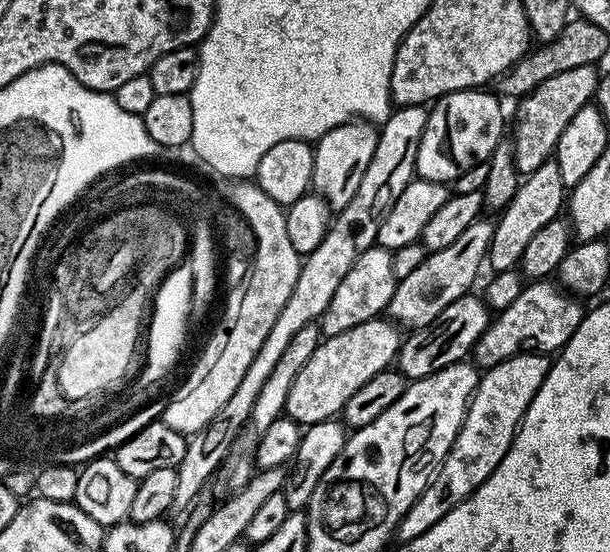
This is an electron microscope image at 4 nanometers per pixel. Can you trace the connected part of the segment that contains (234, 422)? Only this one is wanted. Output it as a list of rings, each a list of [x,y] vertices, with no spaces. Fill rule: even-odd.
[[[400,106],[391,113],[388,121],[381,123],[376,152],[372,152],[372,164],[368,164],[368,172],[364,172],[364,180],[360,180],[360,188],[356,188],[356,196],[352,196],[352,200],[348,200],[348,204],[333,215],[324,240],[316,244],[311,254],[302,258],[300,276],[296,276],[296,288],[292,288],[292,296],[288,296],[288,304],[280,308],[280,316],[276,316],[276,324],[272,324],[268,336],[264,336],[264,344],[260,344],[260,352],[256,352],[252,364],[248,364],[240,385],[236,387],[236,392],[232,392],[224,408],[216,412],[214,421],[209,422],[200,432],[189,435],[184,460],[180,460],[176,468],[178,483],[174,501],[175,511],[180,512],[182,509],[185,511],[193,507],[196,499],[205,491],[202,489],[205,488],[206,481],[217,472],[218,465],[226,457],[227,459],[231,457],[230,449],[233,448],[234,441],[237,438],[239,441],[240,435],[247,429],[250,413],[256,404],[256,396],[260,396],[268,376],[272,376],[277,362],[280,361],[280,355],[288,349],[292,336],[296,336],[300,328],[321,319],[324,308],[328,308],[336,288],[340,285],[340,280],[344,280],[344,275],[348,273],[348,268],[356,264],[358,257],[367,248],[377,243],[384,216],[388,216],[400,192],[404,192],[406,185],[415,177],[416,152],[424,136],[427,113],[426,106]]]

